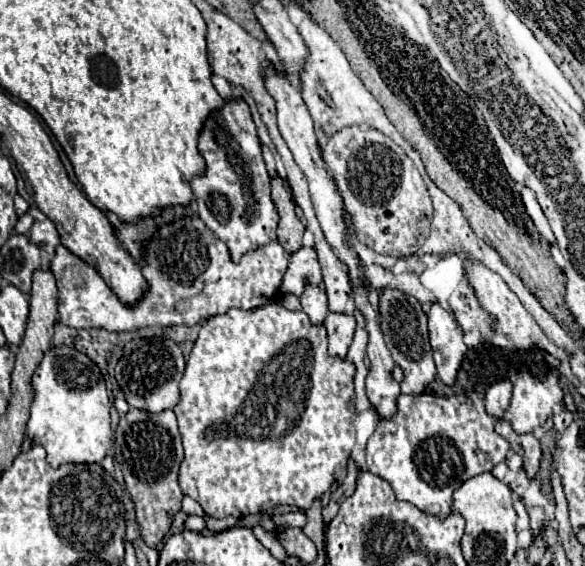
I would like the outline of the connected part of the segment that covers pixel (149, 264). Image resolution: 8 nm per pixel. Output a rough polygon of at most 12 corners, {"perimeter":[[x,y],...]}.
{"perimeter":[[197,215],[143,245],[125,305],[57,247],[59,317],[111,333],[281,303],[279,241],[237,265]]}

